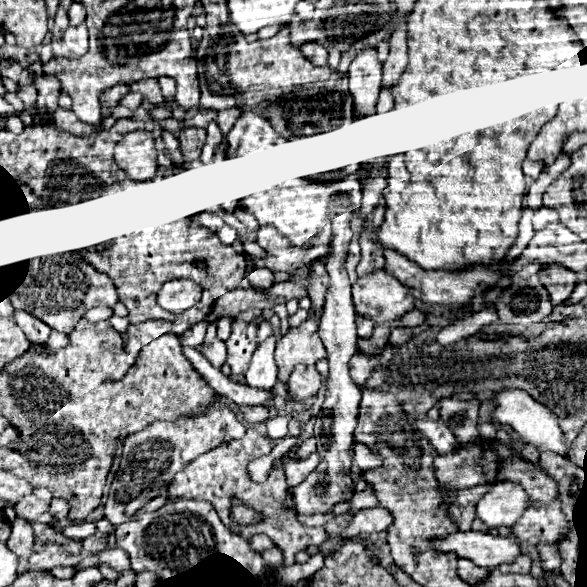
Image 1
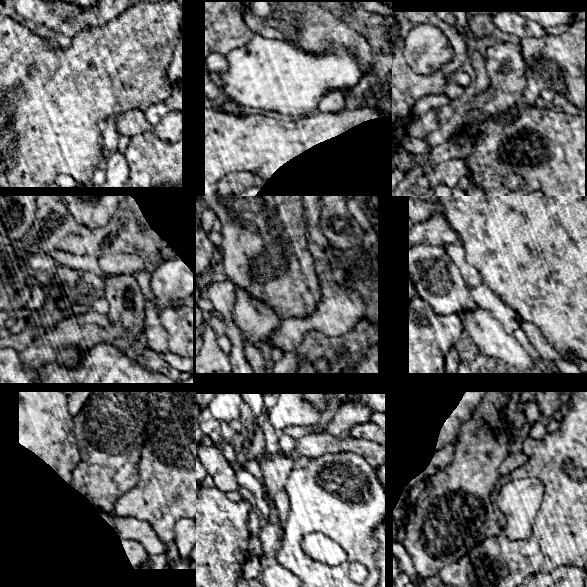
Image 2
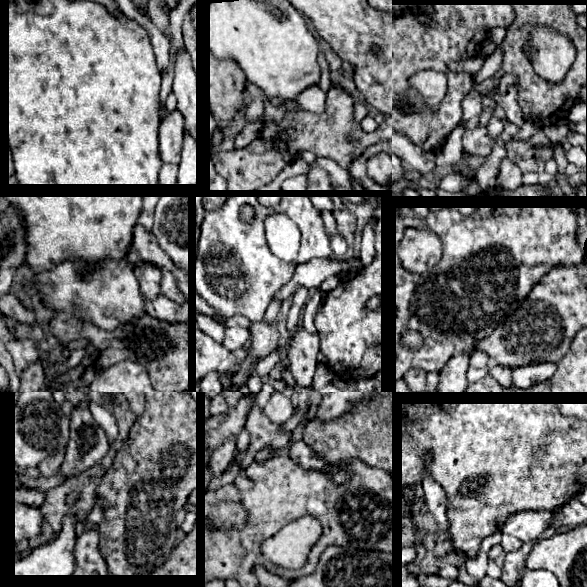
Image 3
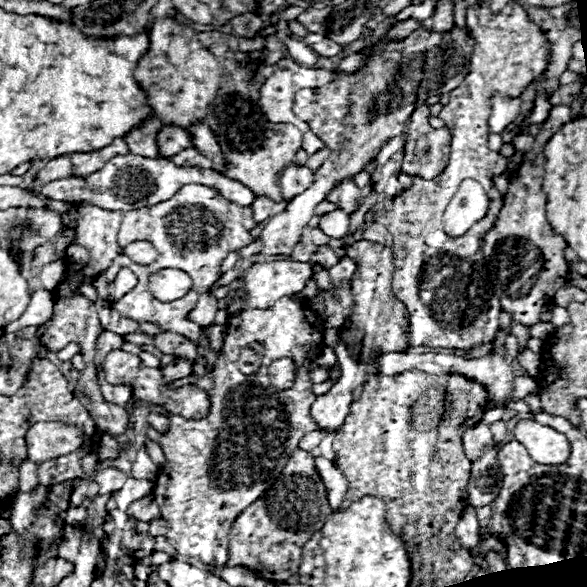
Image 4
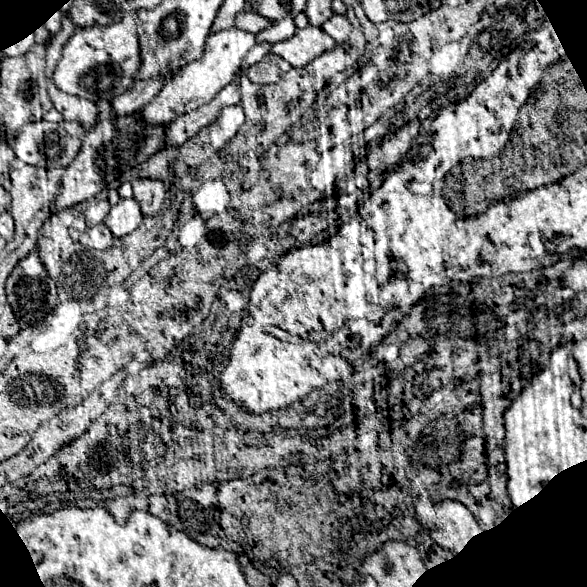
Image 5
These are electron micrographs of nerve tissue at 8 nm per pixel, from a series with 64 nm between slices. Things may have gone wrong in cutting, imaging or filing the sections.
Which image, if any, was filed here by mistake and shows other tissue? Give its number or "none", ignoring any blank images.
5

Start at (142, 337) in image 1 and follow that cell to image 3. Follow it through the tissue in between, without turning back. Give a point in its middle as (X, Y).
(416, 378)

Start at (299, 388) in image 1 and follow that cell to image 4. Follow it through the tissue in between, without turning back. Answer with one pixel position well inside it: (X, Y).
(293, 180)

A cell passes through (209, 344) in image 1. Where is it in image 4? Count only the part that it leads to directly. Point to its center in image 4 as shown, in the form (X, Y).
(263, 284)

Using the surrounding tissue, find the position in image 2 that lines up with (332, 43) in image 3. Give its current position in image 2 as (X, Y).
(244, 120)

